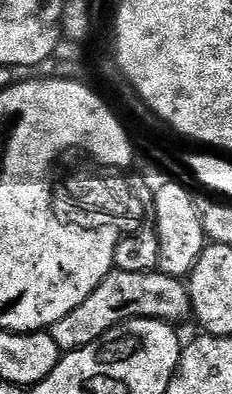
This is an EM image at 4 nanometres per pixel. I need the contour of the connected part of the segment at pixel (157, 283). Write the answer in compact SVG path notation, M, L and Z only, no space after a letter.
M113 268L110 273L80 303L80 307L72 307L64 319L60 319L55 325L51 325L48 332L50 338L56 343L56 347L63 354L76 351L80 347L88 347L88 343L96 343L100 335L112 331L125 321L132 319L156 319L157 321L169 321L178 323L188 313L188 285L185 280L177 277L169 277L160 271L124 271L120 268Z

